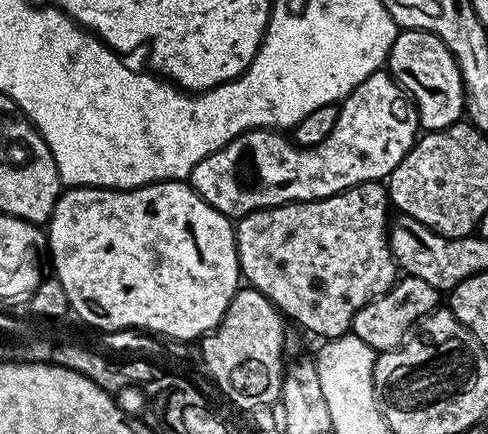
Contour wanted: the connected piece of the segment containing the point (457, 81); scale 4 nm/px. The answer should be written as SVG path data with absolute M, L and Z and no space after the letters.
M400 29L390 47L386 69L414 102L425 130L445 129L465 116L464 84L460 68L438 35L427 33L425 29Z

